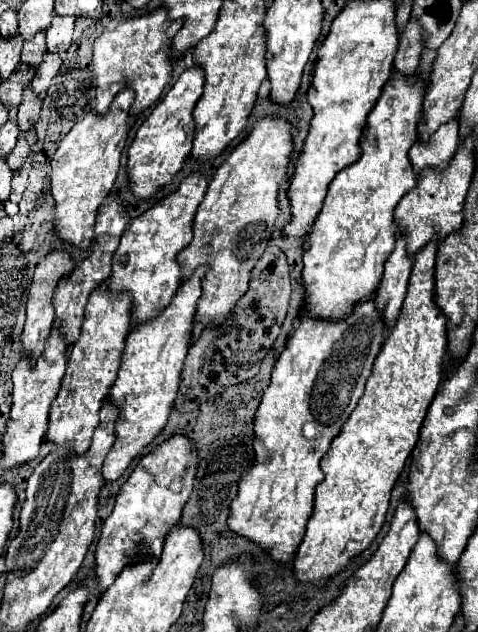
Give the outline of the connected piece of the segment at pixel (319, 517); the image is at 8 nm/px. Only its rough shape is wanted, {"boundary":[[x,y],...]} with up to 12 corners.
{"boundary":[[431,239],[325,479],[295,575],[325,583],[381,531],[437,395],[447,315]]}

